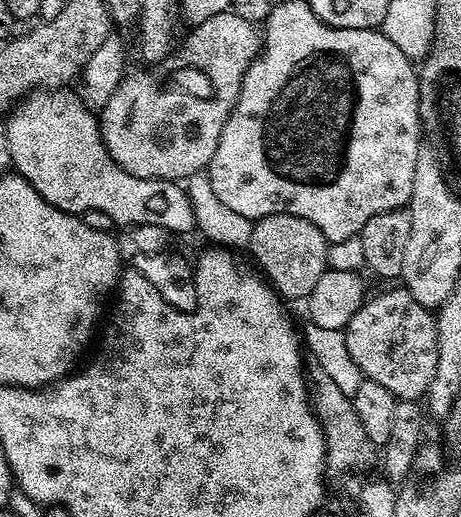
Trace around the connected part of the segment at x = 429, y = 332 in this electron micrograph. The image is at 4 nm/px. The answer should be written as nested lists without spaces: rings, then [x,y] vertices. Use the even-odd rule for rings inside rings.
[[[404,288],[385,290],[382,294],[366,297],[364,304],[351,316],[344,328],[347,340],[347,352],[351,352],[351,360],[359,364],[365,378],[375,380],[375,384],[383,384],[387,392],[391,392],[398,400],[416,402],[428,395],[431,384],[435,380],[439,364],[439,348],[437,347],[436,317],[415,296],[411,296]]]

